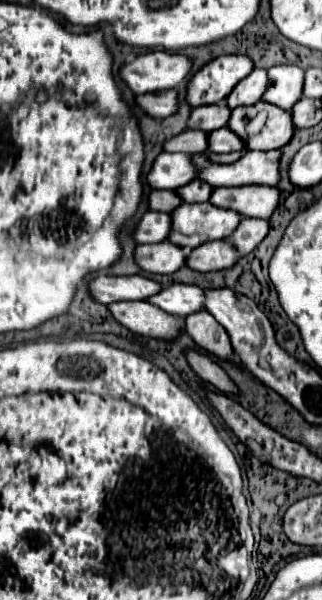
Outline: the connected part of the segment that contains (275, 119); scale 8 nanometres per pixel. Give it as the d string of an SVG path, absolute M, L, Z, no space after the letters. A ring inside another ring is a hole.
M258 102L254 106L240 106L234 110L246 110L244 118L240 122L234 122L234 118L232 118L232 122L228 124L242 138L246 150L264 150L264 152L266 150L278 150L292 138L294 130L292 130L292 122L290 122L290 112L286 112L286 110L280 110L280 108L266 104L266 102ZM258 116L266 116L264 122L256 122Z

